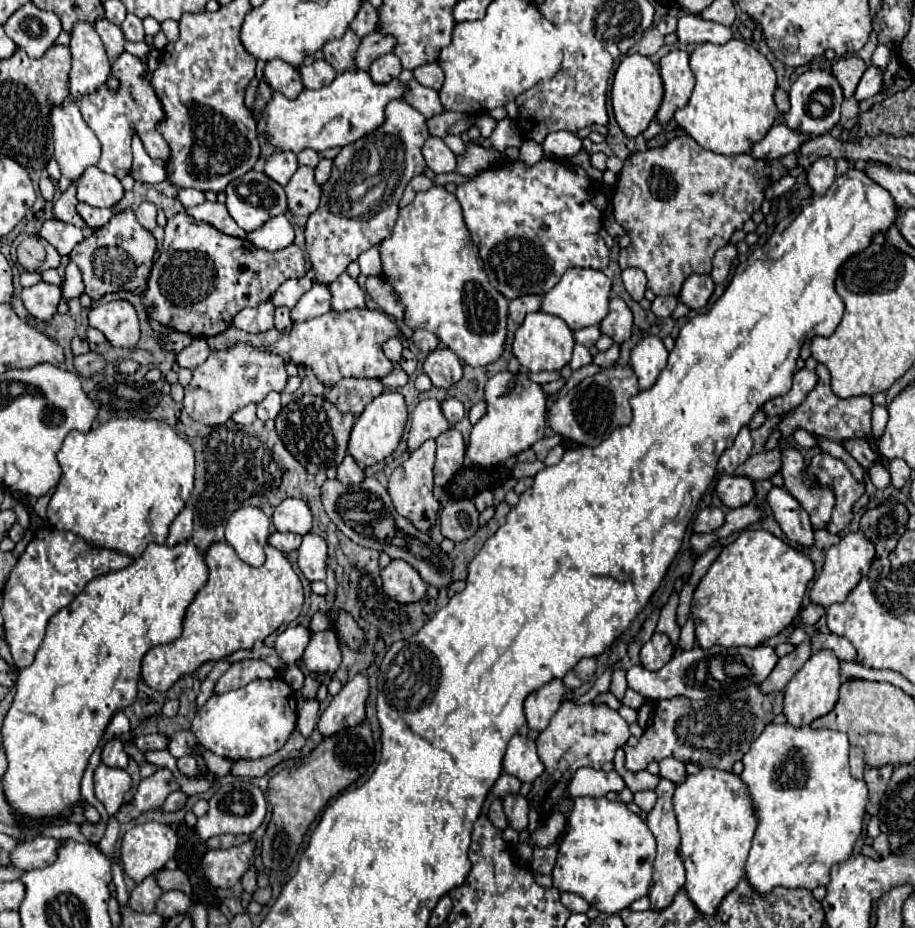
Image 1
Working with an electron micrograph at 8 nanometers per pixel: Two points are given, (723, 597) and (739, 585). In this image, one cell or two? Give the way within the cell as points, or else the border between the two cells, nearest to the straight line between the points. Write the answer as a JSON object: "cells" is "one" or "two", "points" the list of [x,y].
{"cells":"one","points":[[722,602],[727,606]]}

